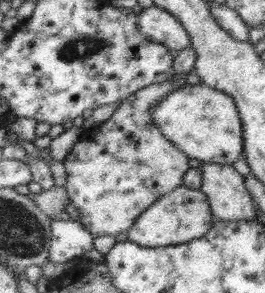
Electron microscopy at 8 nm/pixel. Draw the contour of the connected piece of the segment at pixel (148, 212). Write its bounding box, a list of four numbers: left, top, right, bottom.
[127,186,216,247]

